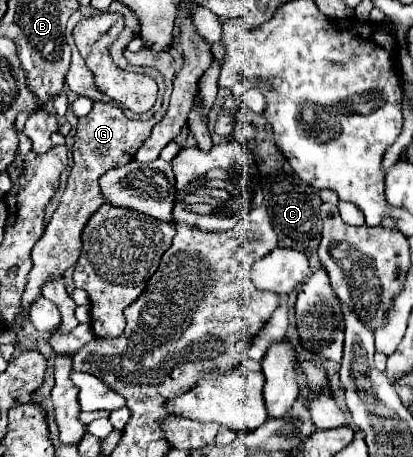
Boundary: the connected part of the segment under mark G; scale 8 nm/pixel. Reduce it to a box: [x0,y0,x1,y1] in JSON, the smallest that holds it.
[16,48,174,326]

